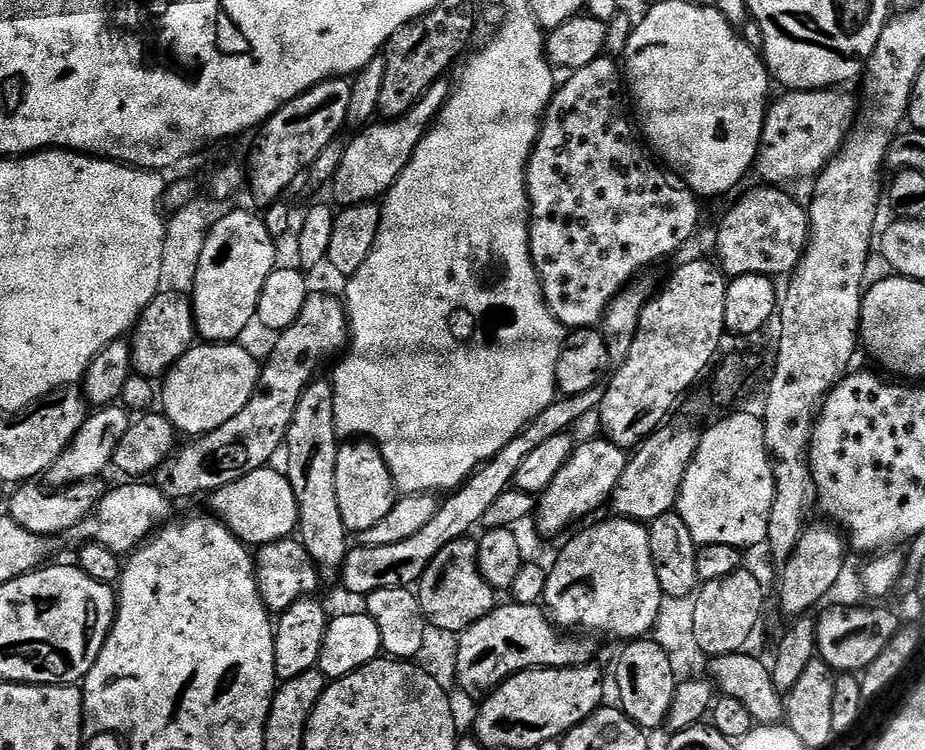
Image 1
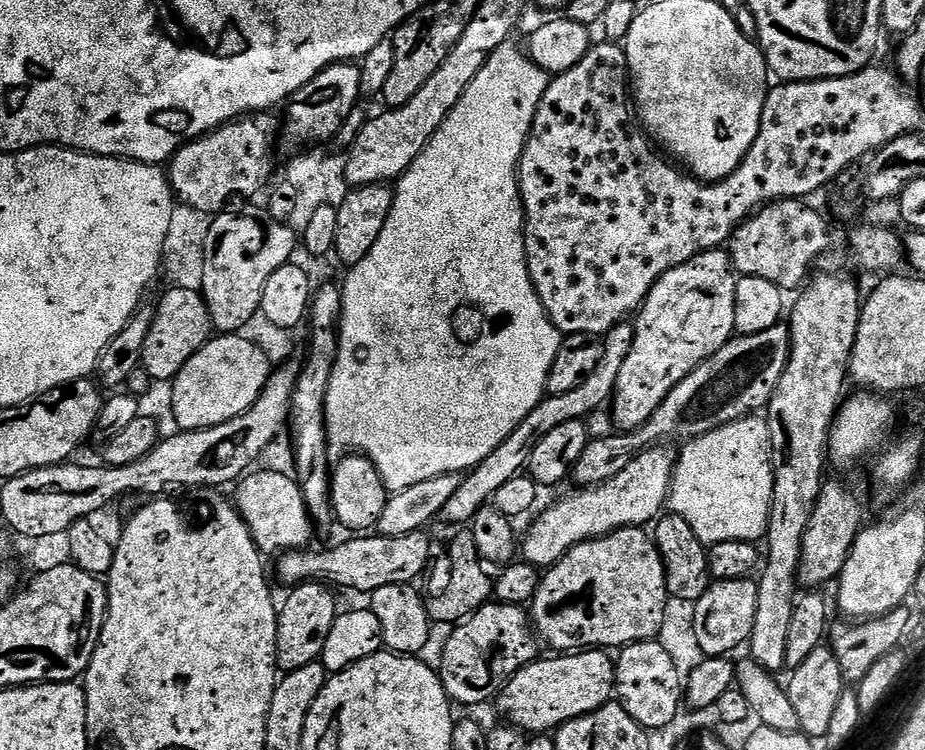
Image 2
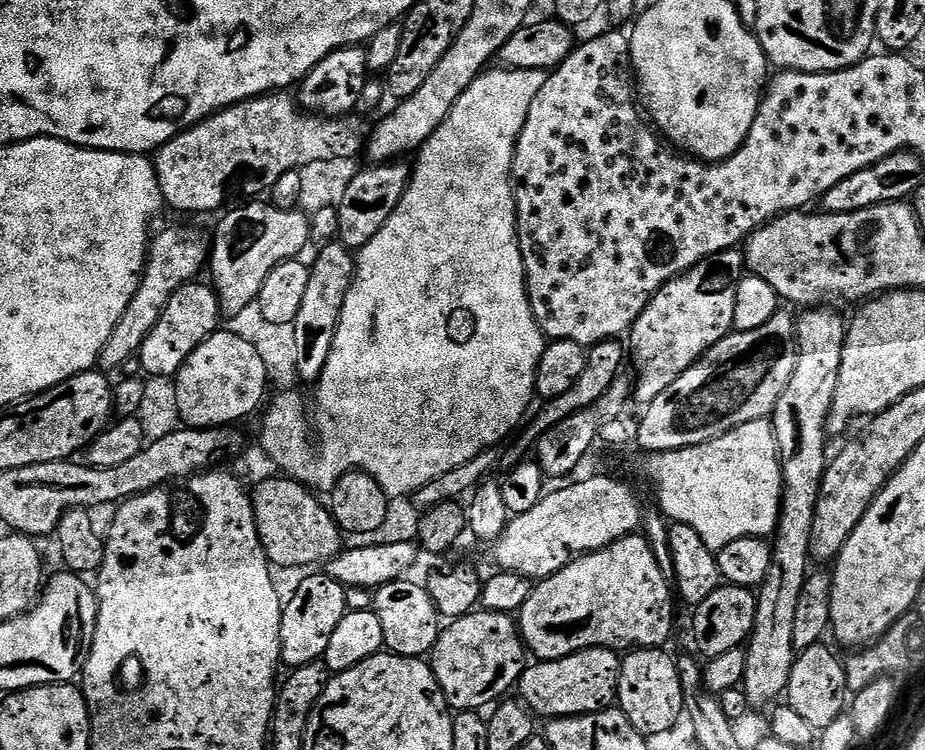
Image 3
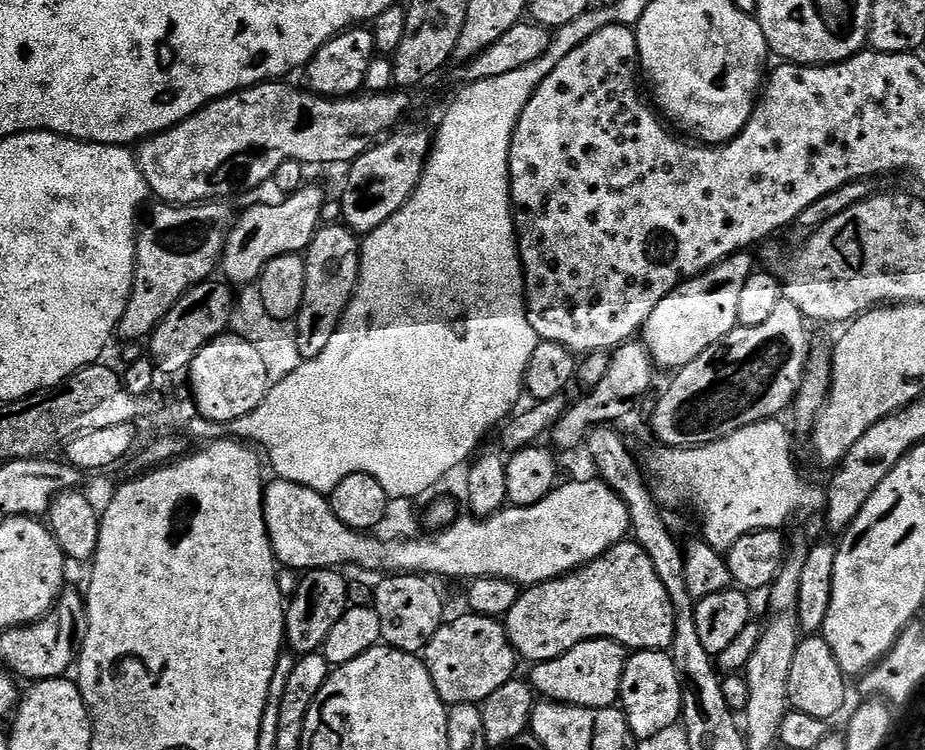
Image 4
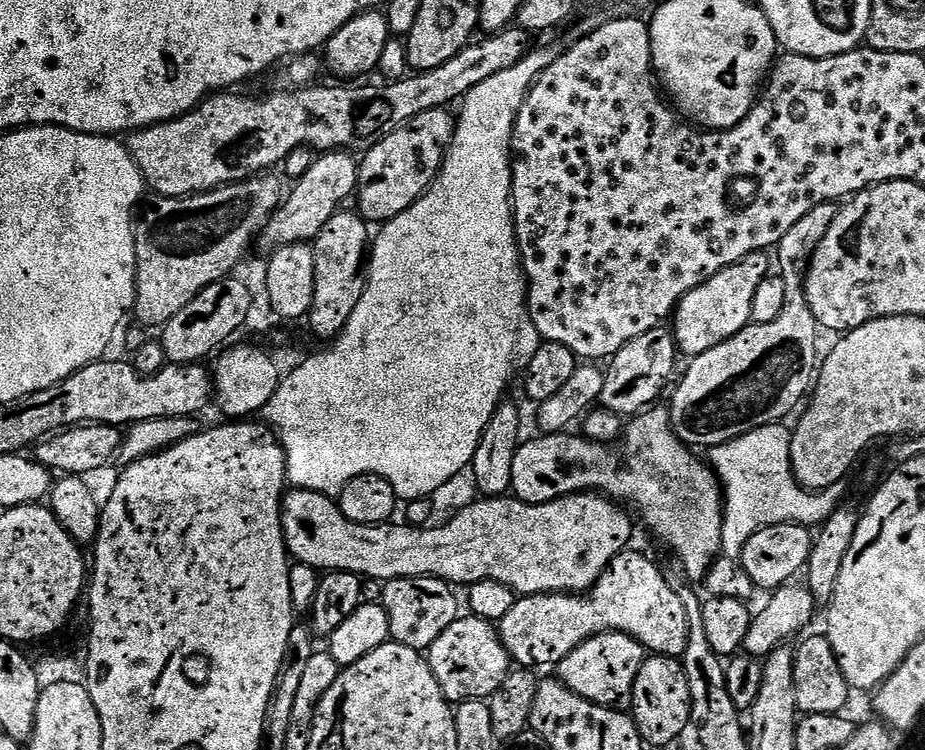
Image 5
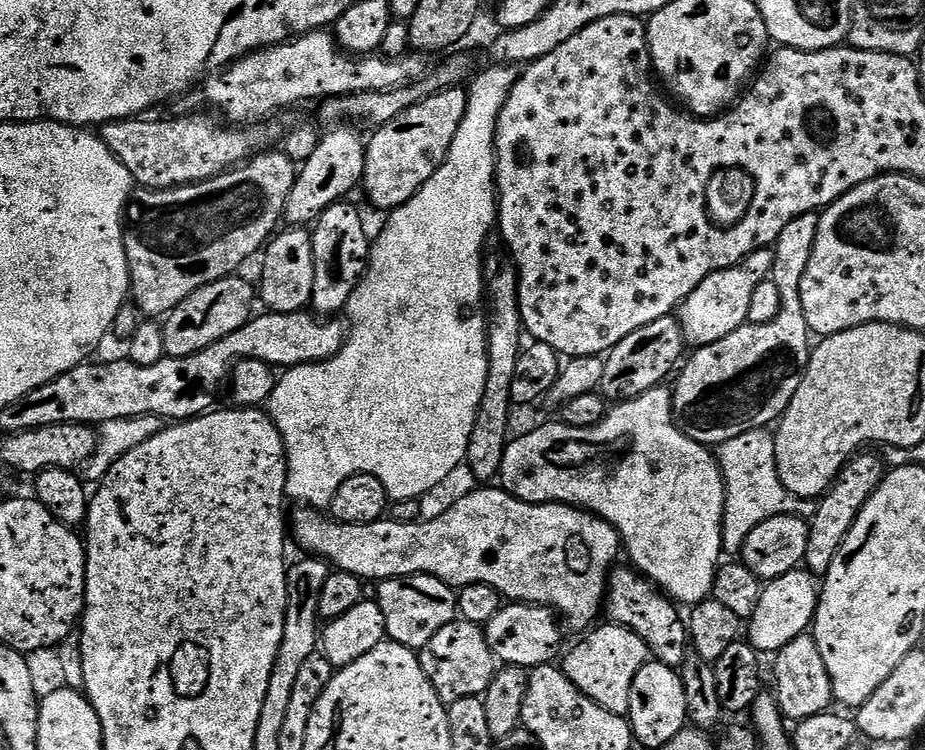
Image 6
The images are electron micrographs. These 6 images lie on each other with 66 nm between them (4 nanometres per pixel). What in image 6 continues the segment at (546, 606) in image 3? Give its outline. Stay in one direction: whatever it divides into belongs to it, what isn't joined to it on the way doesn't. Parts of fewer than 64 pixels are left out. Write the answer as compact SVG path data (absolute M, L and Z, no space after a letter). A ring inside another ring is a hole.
M617 567L608 577L607 619L611 623L620 624L623 628L628 628L631 632L641 636L648 644L649 653L659 663L679 669L683 665L684 657L690 652L690 633L685 617L680 617L681 609L665 596L648 577L640 575L635 567L627 567ZM508 602L483 625L484 637L501 665L531 670L551 664L561 655L560 628L556 620L557 613L542 604Z

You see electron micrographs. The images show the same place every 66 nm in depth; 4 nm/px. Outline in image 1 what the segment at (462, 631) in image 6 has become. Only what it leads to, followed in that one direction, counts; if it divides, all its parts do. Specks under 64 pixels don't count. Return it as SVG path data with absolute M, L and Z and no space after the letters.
M501 603L480 621L459 633L456 682L461 693L487 694L503 680L510 679L515 672L525 672L527 668L578 668L593 659L596 648L588 641L591 639L580 634L561 634L552 623L549 613L539 603L509 603Z

